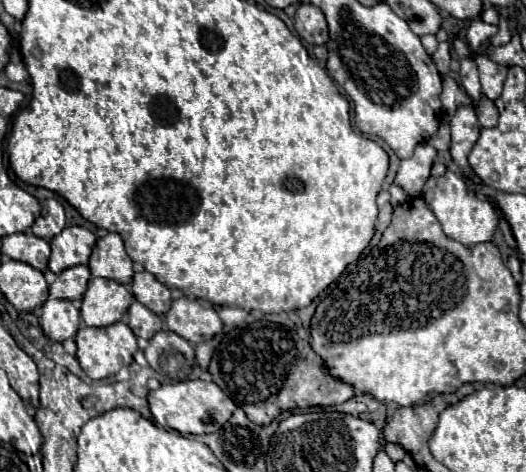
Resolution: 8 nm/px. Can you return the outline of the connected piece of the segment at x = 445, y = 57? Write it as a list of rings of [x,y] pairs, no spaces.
[[[441,29],[441,31],[437,33],[437,37],[439,37],[439,49],[437,49],[437,53],[433,55],[433,61],[435,61],[437,69],[439,69],[439,73],[441,73],[441,75],[447,75],[447,73],[449,73],[449,61],[451,61],[451,57],[449,57],[449,45],[447,45],[447,35],[445,35],[445,31]]]

